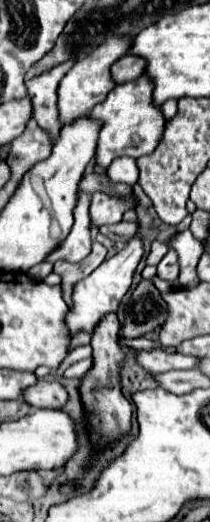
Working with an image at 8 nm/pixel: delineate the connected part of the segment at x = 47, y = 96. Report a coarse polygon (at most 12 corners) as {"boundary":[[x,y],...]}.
{"boundary":[[77,59],[27,81],[33,119],[51,141],[61,123],[57,87]]}

